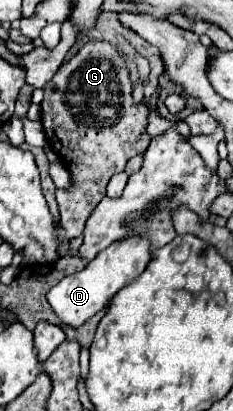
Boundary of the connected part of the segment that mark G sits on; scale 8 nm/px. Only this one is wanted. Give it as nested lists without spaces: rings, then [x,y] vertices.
[[[89,41],[85,43],[79,53],[63,63],[55,77],[43,87],[45,97],[41,101],[41,121],[49,129],[53,127],[53,151],[57,151],[71,171],[73,187],[69,191],[57,189],[57,203],[61,211],[61,227],[69,239],[79,237],[83,233],[85,221],[89,219],[91,211],[97,203],[105,197],[105,187],[115,173],[125,169],[129,157],[139,155],[149,145],[149,137],[145,135],[147,127],[147,107],[143,103],[135,103],[131,97],[131,81],[127,73],[125,55],[111,43],[105,41]]]

